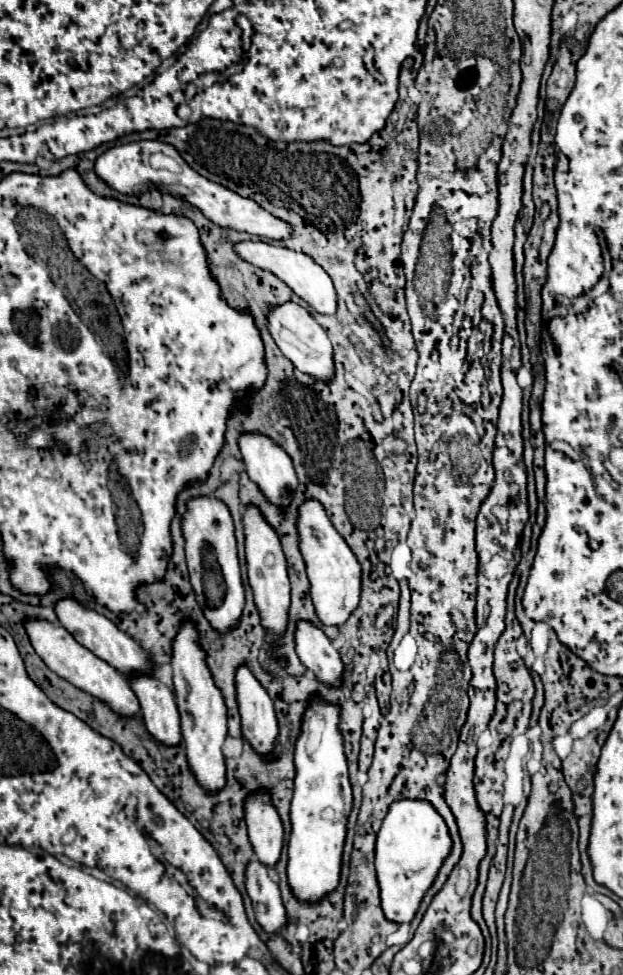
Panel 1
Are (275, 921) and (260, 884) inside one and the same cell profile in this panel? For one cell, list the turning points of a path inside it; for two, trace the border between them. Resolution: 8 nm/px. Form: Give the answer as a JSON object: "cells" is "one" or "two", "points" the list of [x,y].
{"cells":"one","points":[[273,900]]}

